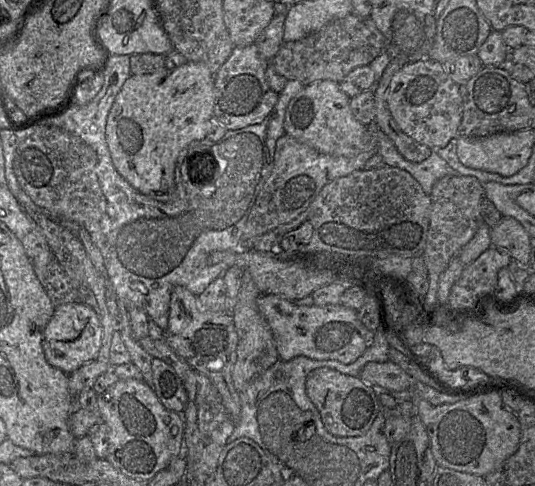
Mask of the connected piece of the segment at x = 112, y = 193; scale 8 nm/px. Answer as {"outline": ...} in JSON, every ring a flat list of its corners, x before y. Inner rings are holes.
{"outline":[[110,55,109,61,107,63,107,66,106,66,106,69,103,75,104,76,103,86,100,89,100,91,96,94,96,96,88,104,83,105,83,106,74,103,71,106,71,108,65,113,63,113,62,115,58,117,46,120,41,125,56,126,66,132,69,132,75,136,78,136,96,151,97,156,98,156,98,163,97,163,95,171,96,171,98,180,99,180,99,183,100,183,101,190,106,199,106,210,101,220,97,224,88,224,88,225,84,225,84,227,85,229,88,230,88,233,90,234,92,242,99,248,103,256,104,265,107,270,108,284,117,298,117,305,119,302,122,303,124,308,127,309,128,311,132,310,133,308,144,309,147,315,149,316,149,318,153,320,164,331,168,325,171,292,176,286,181,286,187,289,188,291,190,291,191,293,193,293,195,296,198,296,209,286,211,282,213,282,219,277,224,277,225,272,227,271,227,269,229,269,229,267,226,266,225,264,210,264,210,254,212,252,215,252,215,251,241,252,241,250,253,250,253,249,242,249,242,235,245,229,245,225,256,203,259,193,263,189,266,181,270,177,271,172,273,170,276,142,280,137,282,137,285,134,284,120,285,120,285,114,286,114,286,109,288,107,288,104,290,100,305,85,297,79,288,79,285,84,285,87,279,94,279,98,278,98,278,101,276,102,276,105,274,106,271,113,265,118,265,120,262,123,249,125,241,129,227,130,226,134,218,141,212,141,209,138,205,137,204,139,200,141,193,141,192,143,190,143,190,145,184,148,178,156,178,165,176,166,176,170,175,170,175,192,173,193,170,201,161,202,161,201,157,201,149,196,146,196,140,193,119,174,119,172,116,170,112,162,111,154,110,154,109,147,106,141,105,129,106,129,107,117,108,117,109,111,115,101,117,94,121,90,123,84,131,75,132,73,130,69,130,56,129,55],[199,145,205,145,205,150,202,151,202,153,200,154,200,164,203,165,202,170,199,170,199,172,197,172,195,169,192,169,191,162,189,161,189,159,187,160,187,163,186,163,186,167,188,171,194,177,191,183,187,180,186,176,184,175,185,166,183,165,181,167,181,163,185,155,187,154,188,150,193,149,193,147,199,146]]}

